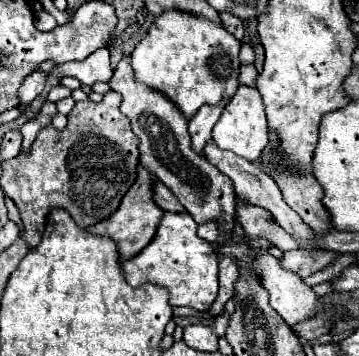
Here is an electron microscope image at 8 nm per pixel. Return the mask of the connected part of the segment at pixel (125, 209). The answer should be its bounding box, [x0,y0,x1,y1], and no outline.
[89,164,163,260]

